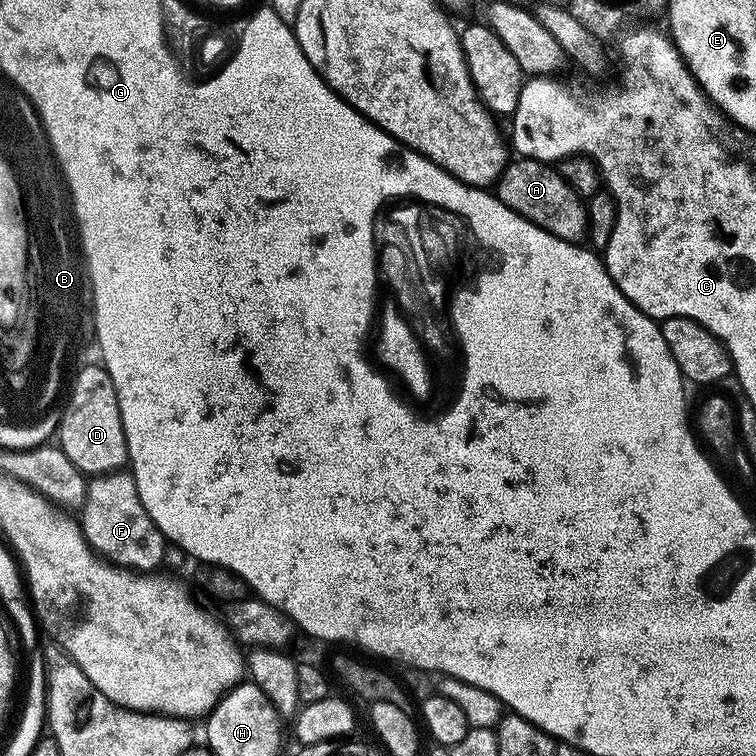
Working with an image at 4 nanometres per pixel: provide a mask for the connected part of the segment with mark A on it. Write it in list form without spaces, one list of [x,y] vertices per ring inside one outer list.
[[[509,159],[504,173],[494,185],[495,196],[522,218],[571,244],[579,244],[588,235],[588,210],[585,201],[571,189],[557,169],[543,160]]]

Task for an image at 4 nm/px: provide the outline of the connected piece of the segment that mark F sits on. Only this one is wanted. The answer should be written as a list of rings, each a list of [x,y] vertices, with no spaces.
[[[119,472],[91,477],[87,481],[83,500],[84,513],[78,516],[78,523],[97,556],[141,574],[159,569],[156,567],[164,560],[166,541],[158,526],[154,526],[150,514],[146,514],[146,506],[142,506],[138,498],[131,475]]]

